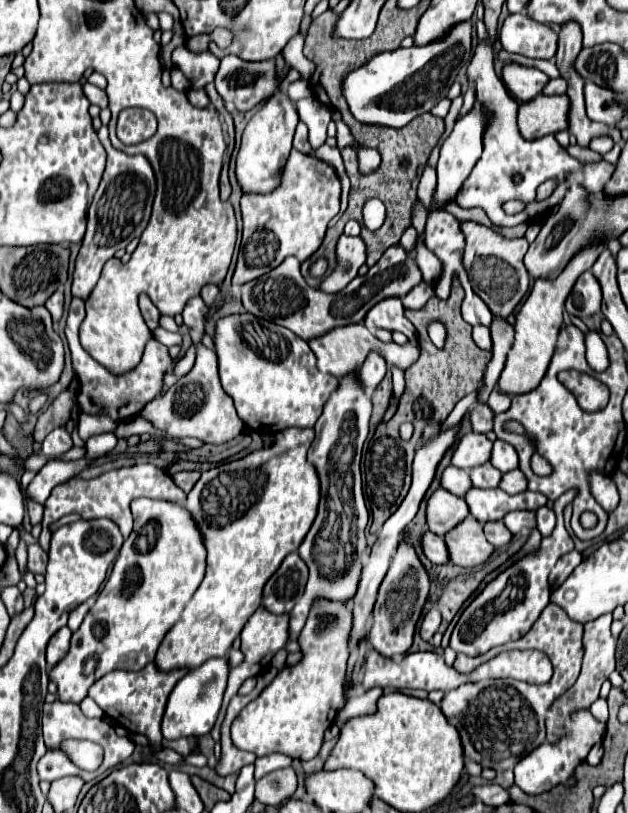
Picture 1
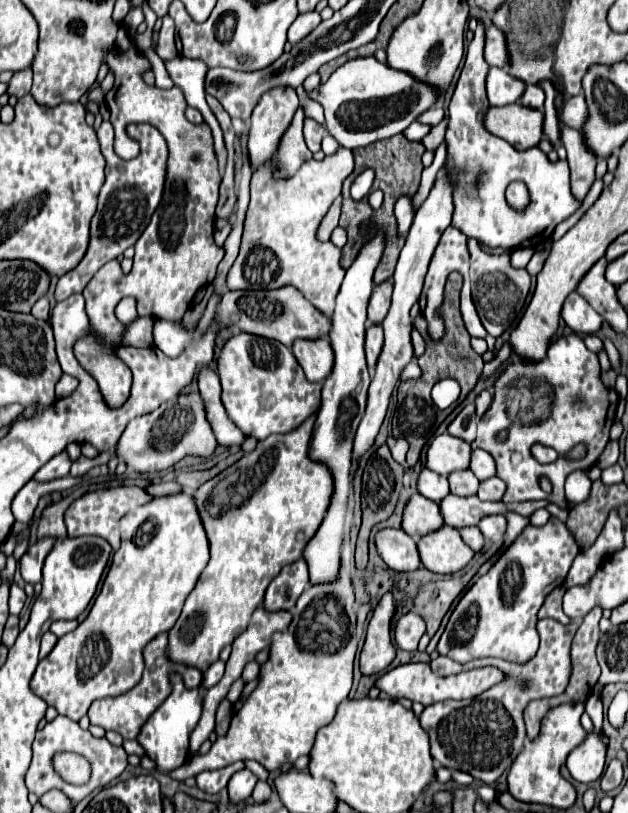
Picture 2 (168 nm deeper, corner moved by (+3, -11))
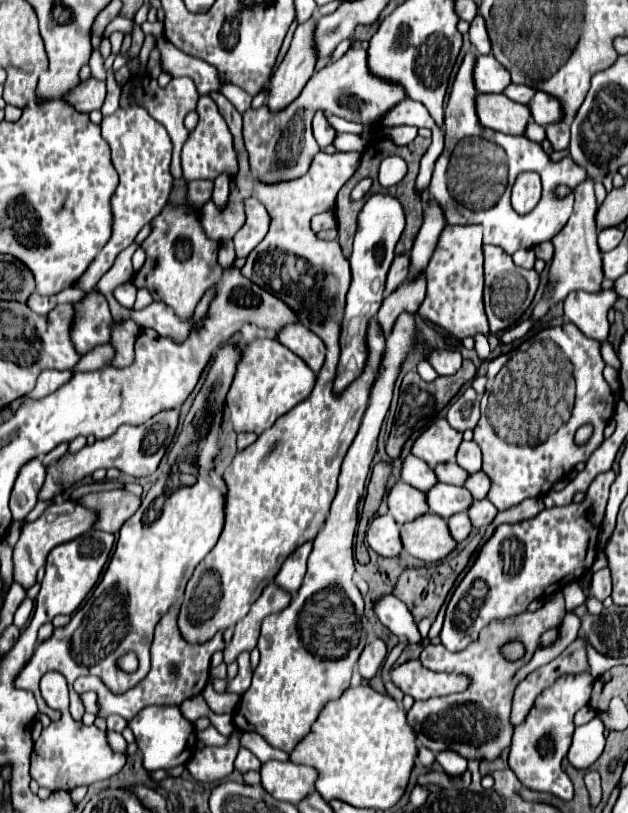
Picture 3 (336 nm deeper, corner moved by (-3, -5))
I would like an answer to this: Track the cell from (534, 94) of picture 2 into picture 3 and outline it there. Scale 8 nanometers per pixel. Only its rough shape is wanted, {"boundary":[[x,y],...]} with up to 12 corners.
{"boundary":[[509,84],[503,94],[519,104],[529,104],[533,88]]}

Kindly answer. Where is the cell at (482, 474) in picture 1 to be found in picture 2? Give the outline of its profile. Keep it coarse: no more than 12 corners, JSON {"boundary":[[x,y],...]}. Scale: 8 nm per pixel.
{"boundary":[[471,470],[449,474],[451,492],[459,496],[475,494],[479,480]]}

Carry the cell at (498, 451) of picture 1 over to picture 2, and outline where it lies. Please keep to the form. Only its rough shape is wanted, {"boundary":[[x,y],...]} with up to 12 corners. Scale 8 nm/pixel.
{"boundary":[[481,448],[471,456],[479,480],[495,476],[495,460]]}

